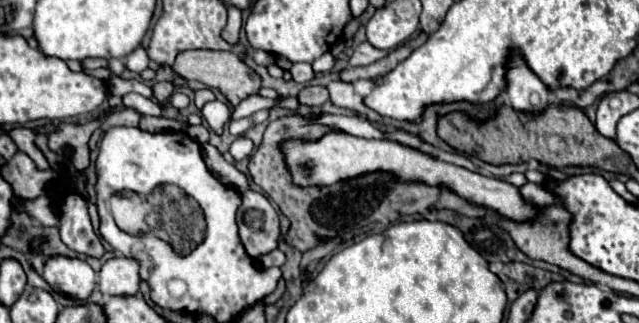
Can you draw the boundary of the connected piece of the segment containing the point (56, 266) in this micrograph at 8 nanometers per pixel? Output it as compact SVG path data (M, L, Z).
M47 257L41 275L55 291L75 299L87 299L95 289L95 271L77 257Z

